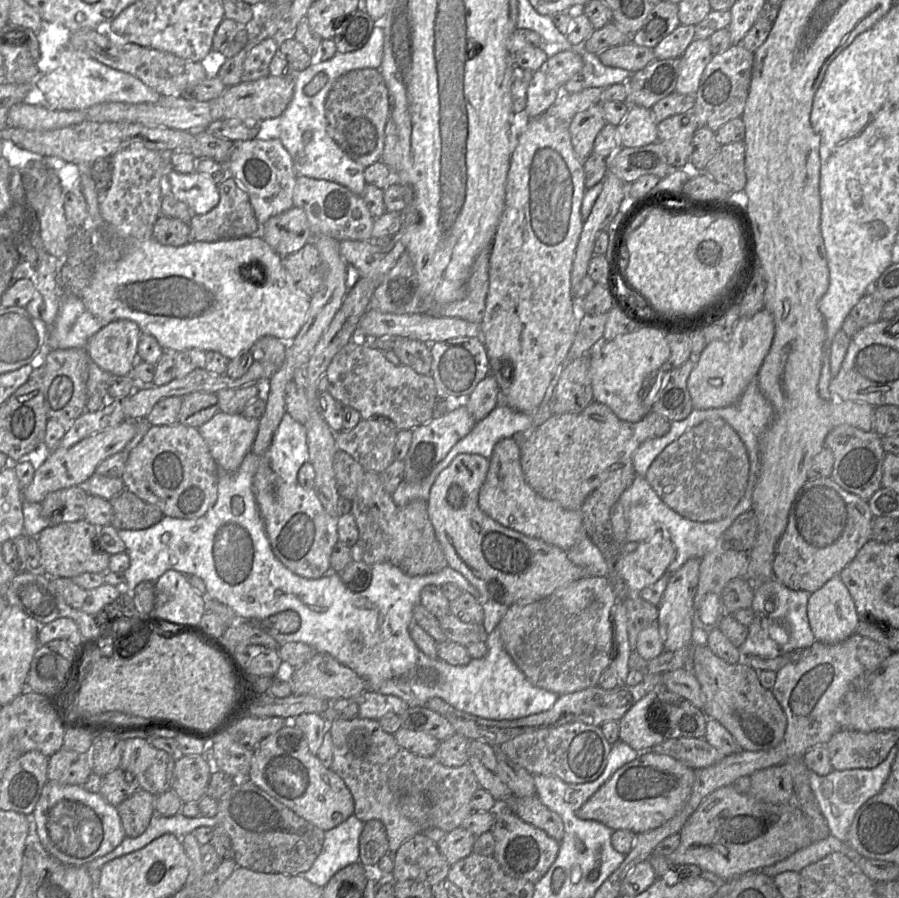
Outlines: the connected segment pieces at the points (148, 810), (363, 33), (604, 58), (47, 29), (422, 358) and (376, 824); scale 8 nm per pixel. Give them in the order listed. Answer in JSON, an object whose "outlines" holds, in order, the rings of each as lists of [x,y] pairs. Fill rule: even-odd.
{"outlines":[[[[139,789],[116,806],[126,837],[136,838],[147,829],[155,811],[155,796]]],[[[357,10],[336,29],[333,38],[339,53],[361,49],[369,40],[375,21],[366,11]]],[[[632,42],[607,48],[598,54],[603,65],[637,72],[654,61],[653,48],[638,46]]],[[[42,22],[39,32],[35,33],[40,48],[40,59],[38,62],[39,74],[48,74],[54,71],[59,65],[61,53],[68,48],[72,31],[58,23]]],[[[399,338],[392,351],[401,364],[409,366],[418,374],[430,375],[432,364],[430,344],[409,338]]],[[[379,820],[364,823],[359,840],[359,863],[367,870],[376,869],[379,860],[389,852],[386,828]]]]}

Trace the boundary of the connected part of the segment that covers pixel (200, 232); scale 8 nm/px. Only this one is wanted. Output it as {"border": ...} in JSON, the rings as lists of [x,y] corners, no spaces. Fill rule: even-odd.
{"border":[[[229,175],[218,185],[220,201],[218,205],[203,215],[194,215],[189,223],[190,240],[215,242],[228,239],[239,239],[253,236],[260,231],[248,193],[238,181]]]}

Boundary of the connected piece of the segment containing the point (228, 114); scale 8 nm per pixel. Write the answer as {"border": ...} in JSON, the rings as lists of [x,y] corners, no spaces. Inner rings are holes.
{"border":[[[267,75],[255,81],[241,82],[227,89],[217,98],[209,101],[214,121],[239,119],[245,122],[261,122],[279,117],[290,103],[294,92],[293,77]]]}

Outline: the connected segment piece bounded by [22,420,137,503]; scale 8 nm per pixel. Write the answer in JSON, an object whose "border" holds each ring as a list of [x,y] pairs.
{"border":[[[124,420],[118,425],[90,435],[69,448],[51,450],[46,461],[35,471],[32,482],[22,490],[25,502],[41,503],[51,492],[73,486],[84,486],[95,474],[98,465],[110,456],[124,450],[127,443],[135,436],[136,422]]]}

